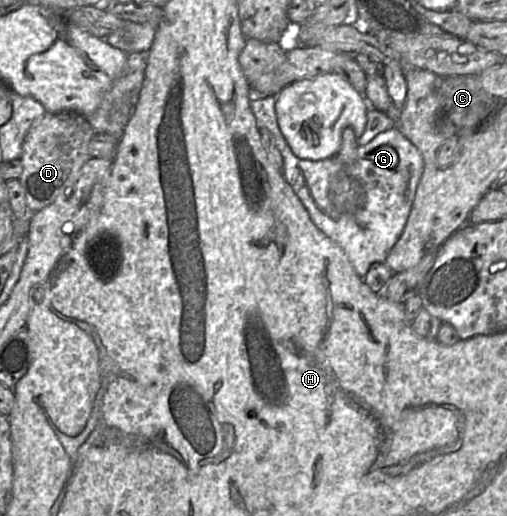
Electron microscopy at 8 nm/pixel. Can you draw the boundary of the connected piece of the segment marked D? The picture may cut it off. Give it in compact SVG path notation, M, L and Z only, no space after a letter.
M46 112L29 129L20 160L23 172L19 177L30 212L52 204L77 181L84 164L91 159L89 143L95 131L86 117L77 112Z

